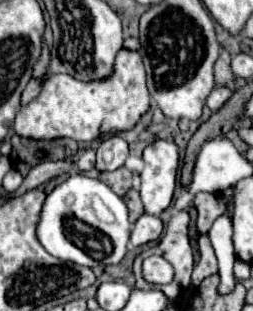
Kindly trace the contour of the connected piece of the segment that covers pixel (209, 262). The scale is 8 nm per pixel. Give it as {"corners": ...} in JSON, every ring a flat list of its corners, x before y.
{"corners":[[201,234,199,236,199,262,193,270,193,288,201,284,203,278,207,278,209,274,215,274,217,272,217,258,215,258,215,252,213,252,213,246,209,242,209,236,207,234]]}

